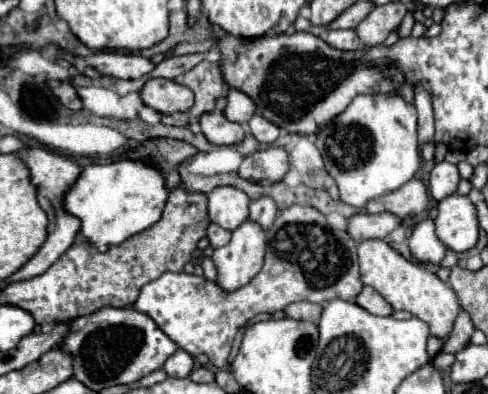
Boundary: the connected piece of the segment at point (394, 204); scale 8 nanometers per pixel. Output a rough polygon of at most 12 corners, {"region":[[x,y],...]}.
{"region":[[425,183],[369,201],[367,213],[389,211],[405,217],[423,213],[429,203]]}

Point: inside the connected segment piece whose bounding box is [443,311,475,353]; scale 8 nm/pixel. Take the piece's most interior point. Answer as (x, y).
(459, 339)

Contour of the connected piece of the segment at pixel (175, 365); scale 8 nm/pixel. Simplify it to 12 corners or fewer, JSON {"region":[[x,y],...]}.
{"region":[[177,349],[165,367],[169,377],[189,377],[193,357]]}

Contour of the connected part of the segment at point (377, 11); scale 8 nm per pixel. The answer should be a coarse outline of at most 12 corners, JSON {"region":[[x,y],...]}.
{"region":[[403,3],[375,7],[359,25],[365,45],[381,45],[401,25]]}

